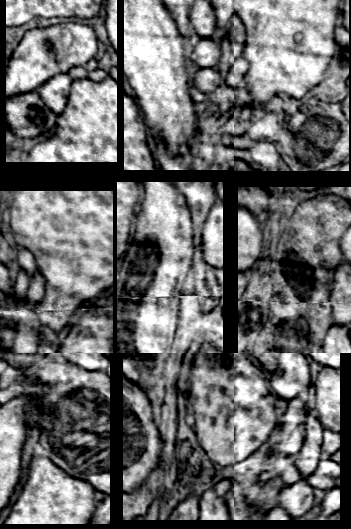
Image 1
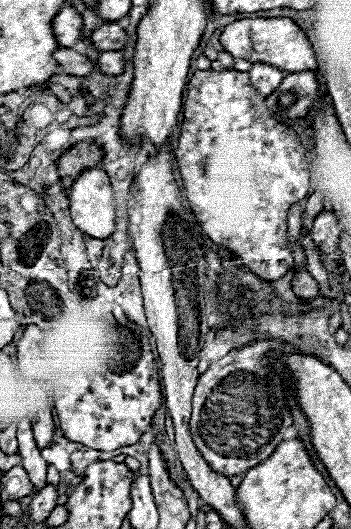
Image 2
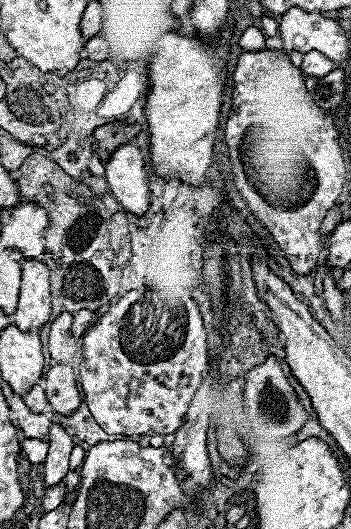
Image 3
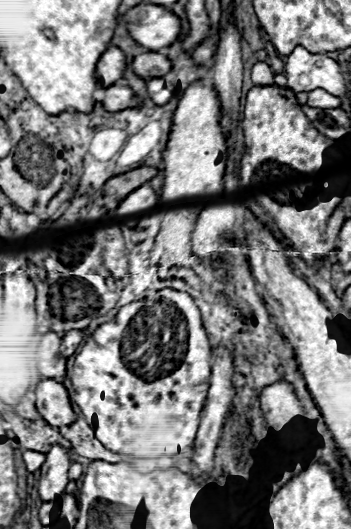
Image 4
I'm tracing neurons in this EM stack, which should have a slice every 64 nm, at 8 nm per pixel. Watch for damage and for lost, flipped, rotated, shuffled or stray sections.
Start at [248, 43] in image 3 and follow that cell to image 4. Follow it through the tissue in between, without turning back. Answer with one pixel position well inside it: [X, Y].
[261, 75]

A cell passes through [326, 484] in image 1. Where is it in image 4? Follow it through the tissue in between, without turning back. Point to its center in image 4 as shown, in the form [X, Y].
[34, 459]

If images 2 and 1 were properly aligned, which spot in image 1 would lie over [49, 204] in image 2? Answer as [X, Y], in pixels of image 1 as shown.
[281, 230]

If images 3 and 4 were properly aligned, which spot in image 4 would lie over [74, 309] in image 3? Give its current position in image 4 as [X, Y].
[66, 327]

